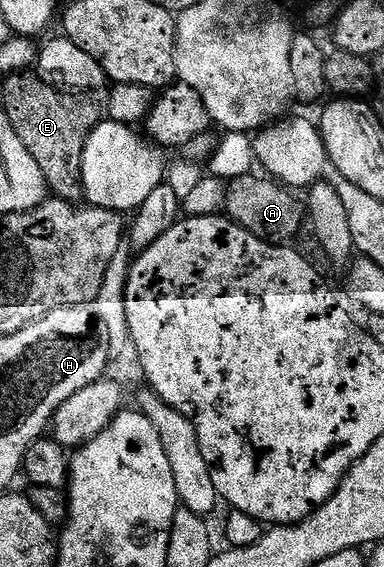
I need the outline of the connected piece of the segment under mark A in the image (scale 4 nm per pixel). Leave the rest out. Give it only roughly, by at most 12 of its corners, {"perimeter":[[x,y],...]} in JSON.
{"perimeter":[[275,178],[226,187],[226,214],[267,243],[288,245],[306,211]]}

